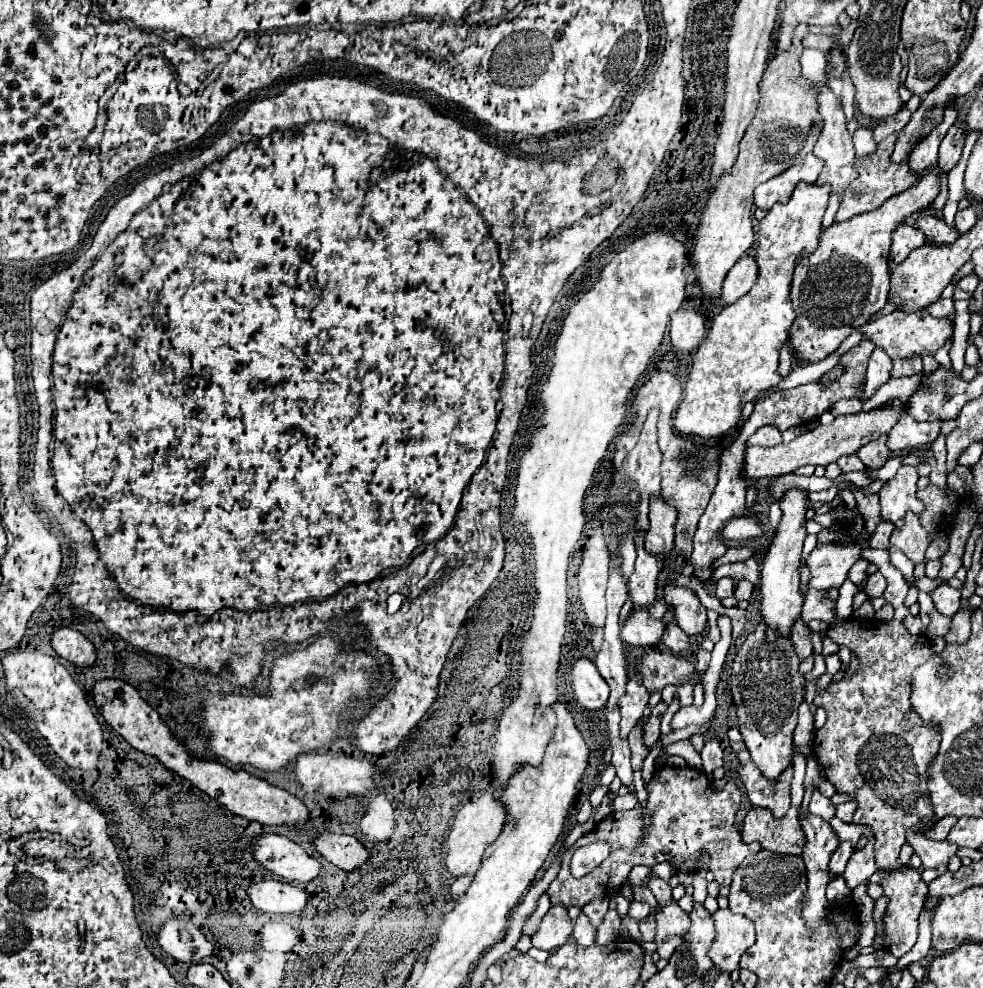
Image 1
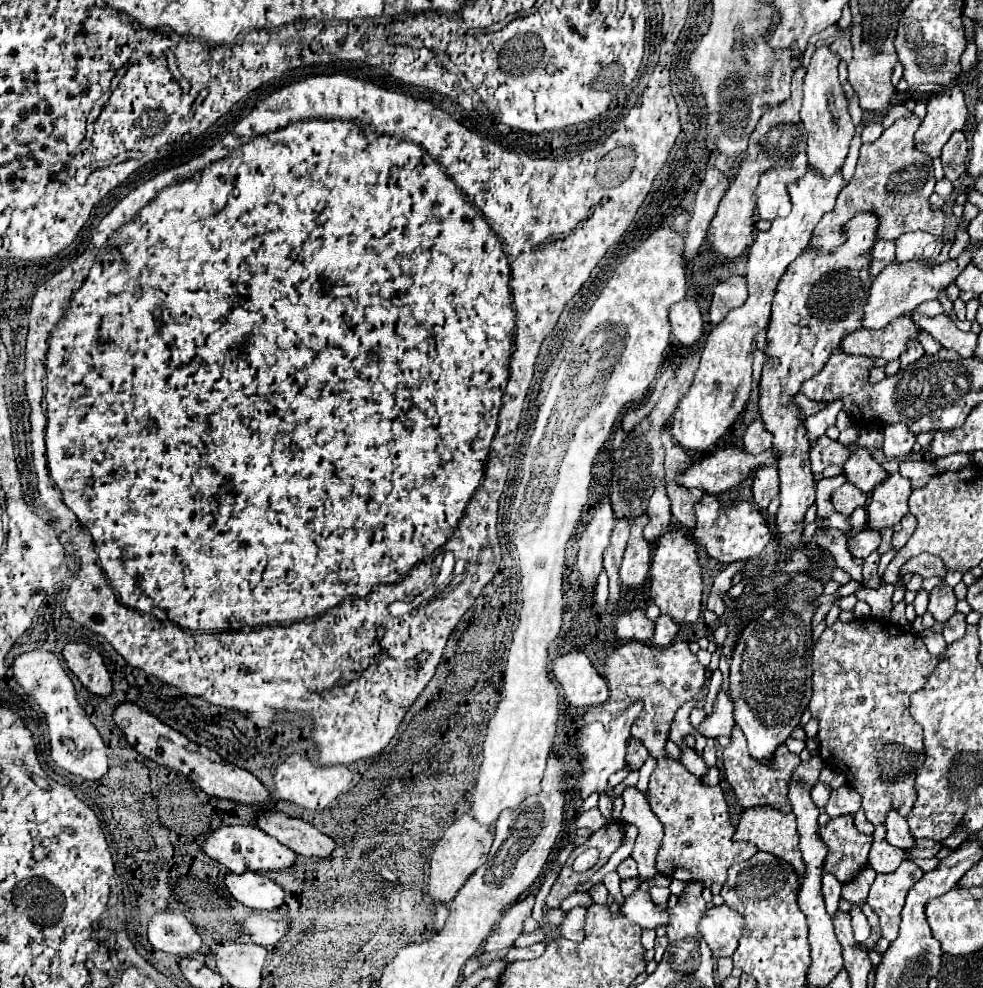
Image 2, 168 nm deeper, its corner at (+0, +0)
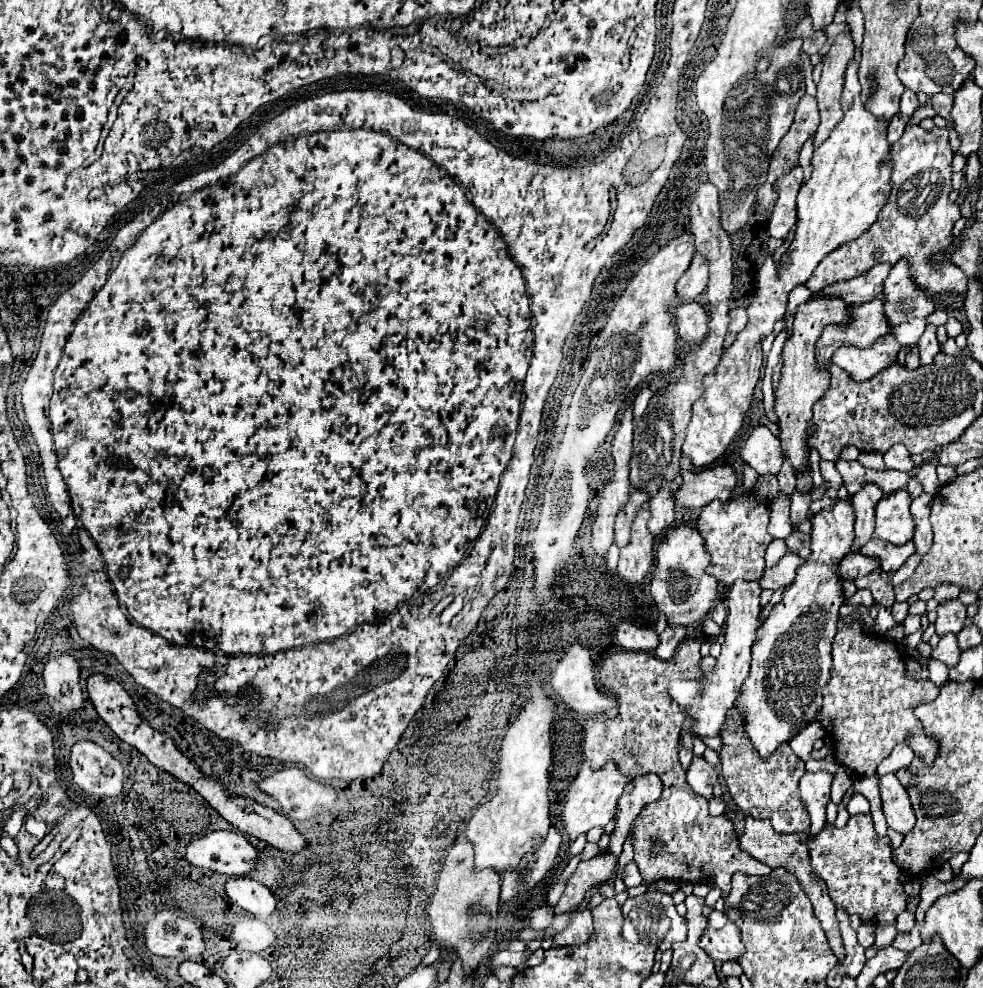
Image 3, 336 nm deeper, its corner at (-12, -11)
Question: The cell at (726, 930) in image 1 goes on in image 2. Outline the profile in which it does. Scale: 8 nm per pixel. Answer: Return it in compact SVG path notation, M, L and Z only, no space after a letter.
M720 905L708 909L698 927L704 941L710 945L712 955L720 959L730 957L736 951L738 939L742 935L742 925L744 919L740 917L740 913L732 911L726 905Z

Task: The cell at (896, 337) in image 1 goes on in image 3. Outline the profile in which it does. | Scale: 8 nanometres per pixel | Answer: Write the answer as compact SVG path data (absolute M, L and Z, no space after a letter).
M894 334L880 338L872 348L838 348L832 354L832 362L846 370L856 382L868 380L880 370L896 362L900 344Z

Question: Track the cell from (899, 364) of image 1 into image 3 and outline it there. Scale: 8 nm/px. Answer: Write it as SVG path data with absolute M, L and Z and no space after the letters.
M926 326L926 332L922 334L922 338L918 342L918 352L920 352L920 364L922 366L934 362L934 356L940 352L934 326Z

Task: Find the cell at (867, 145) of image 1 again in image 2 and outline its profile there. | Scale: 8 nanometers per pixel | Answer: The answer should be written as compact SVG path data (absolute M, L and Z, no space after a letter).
M870 123L870 125L866 125L864 131L862 131L862 141L864 141L864 143L872 143L872 141L876 141L876 139L882 135L882 131L884 131L882 123Z

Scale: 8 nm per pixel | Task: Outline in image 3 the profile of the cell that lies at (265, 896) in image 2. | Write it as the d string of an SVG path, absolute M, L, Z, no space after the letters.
M248 878L248 880L228 880L224 886L228 898L236 902L240 908L246 912L258 916L258 918L268 918L276 910L276 896L270 888L264 884Z

